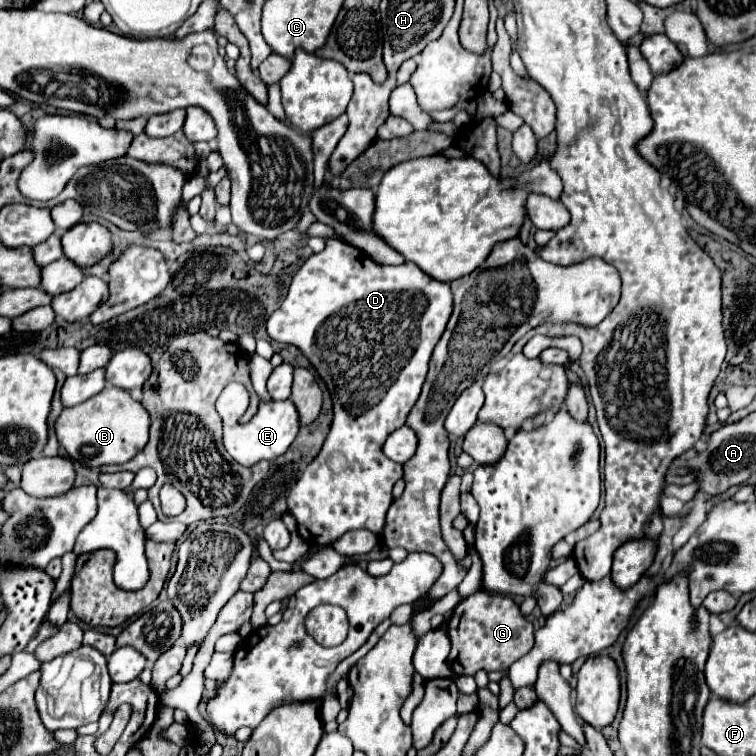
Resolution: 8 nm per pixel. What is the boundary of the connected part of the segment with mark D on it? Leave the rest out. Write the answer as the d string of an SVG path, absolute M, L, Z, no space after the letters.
M327 238L327 248L319 254L311 254L303 266L299 268L299 272L293 276L291 284L289 284L289 294L287 298L281 302L281 306L267 318L265 322L265 328L267 328L267 334L271 336L271 340L279 342L279 344L291 344L295 348L299 348L303 352L303 356L311 362L311 366L317 370L317 374L321 376L321 380L327 384L327 390L329 394L333 396L333 422L331 422L331 428L329 428L329 434L325 438L325 444L321 448L321 452L317 454L317 458L305 468L305 472L299 476L299 480L295 482L295 486L291 488L289 496L287 496L287 508L289 508L289 514L295 518L297 522L297 532L299 536L311 544L311 546L329 546L333 544L337 538L341 538L345 532L349 530L357 530L357 528L367 528L371 530L373 534L381 534L383 526L385 526L385 514L393 502L393 496L391 496L391 490L393 490L393 484L403 476L403 468L399 464L395 464L393 460L389 460L387 456L383 456L381 452L381 446L383 442L387 440L387 436L401 428L405 424L405 418L407 418L407 412L413 408L415 400L419 398L419 392L421 392L421 386L423 386L423 380L427 376L427 364L429 364L429 358L431 358L431 352L435 348L435 344L439 342L445 326L447 326L447 320L453 312L453 294L451 294L451 288L449 284L445 282L439 282L431 276L427 276L423 270L419 270L419 266L411 264L411 262L405 262L401 266L379 266L375 264L363 250L351 246L351 244L345 244L345 242L339 242L339 240L333 240L333 238Z

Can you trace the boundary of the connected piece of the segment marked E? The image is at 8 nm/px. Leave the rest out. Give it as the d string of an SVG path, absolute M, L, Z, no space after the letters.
M291 400L285 402L261 402L257 414L247 424L233 424L223 428L223 446L229 452L229 456L243 464L243 466L255 466L261 460L273 462L283 452L287 452L289 444L295 440L299 432L299 414Z

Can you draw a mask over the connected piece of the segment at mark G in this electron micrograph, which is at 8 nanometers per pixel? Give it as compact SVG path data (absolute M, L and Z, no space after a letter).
M479 588L475 594L463 598L451 614L447 624L451 638L451 658L455 658L455 674L475 676L479 670L505 670L515 660L533 648L533 624L521 614L511 596L491 594Z

